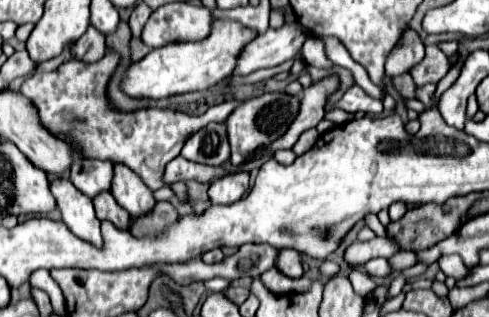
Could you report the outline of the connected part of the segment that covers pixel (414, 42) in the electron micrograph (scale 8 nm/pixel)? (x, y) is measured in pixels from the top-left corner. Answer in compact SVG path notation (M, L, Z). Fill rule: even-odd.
M404 27L404 35L400 37L400 43L396 43L396 47L390 51L386 59L386 75L388 77L400 75L408 71L412 65L420 63L422 57L424 57L424 45L420 35L414 29Z

